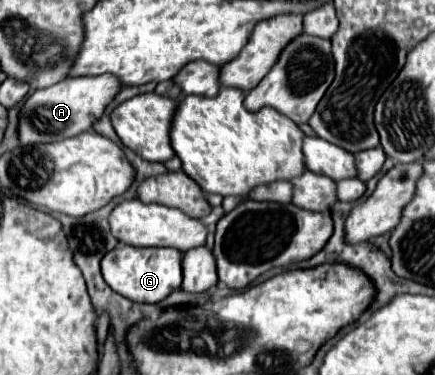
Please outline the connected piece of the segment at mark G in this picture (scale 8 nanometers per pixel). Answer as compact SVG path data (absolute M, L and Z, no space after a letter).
M116 245L114 251L110 251L102 259L102 275L106 283L118 291L120 295L126 295L128 299L134 299L138 303L160 303L166 299L172 291L180 289L182 283L182 267L180 267L182 253L176 249L154 249L154 247L132 247L132 245Z

